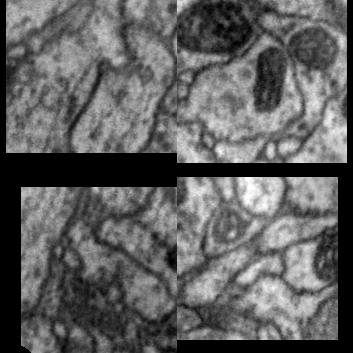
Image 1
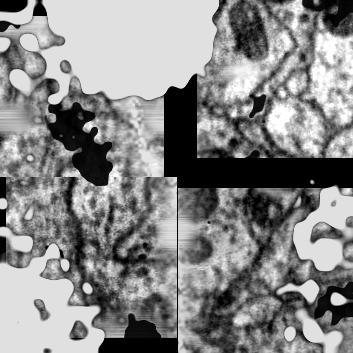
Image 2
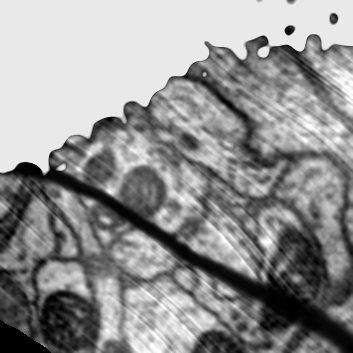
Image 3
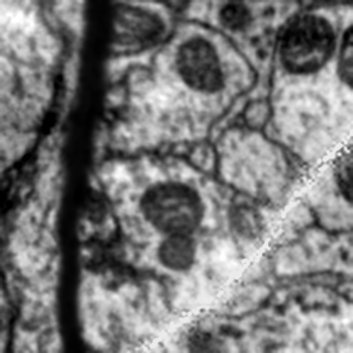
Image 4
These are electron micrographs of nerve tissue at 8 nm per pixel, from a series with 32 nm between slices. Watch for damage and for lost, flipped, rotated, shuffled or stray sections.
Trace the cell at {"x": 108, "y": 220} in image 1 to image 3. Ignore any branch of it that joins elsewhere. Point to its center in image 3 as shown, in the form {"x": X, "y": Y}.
{"x": 123, "y": 177}

